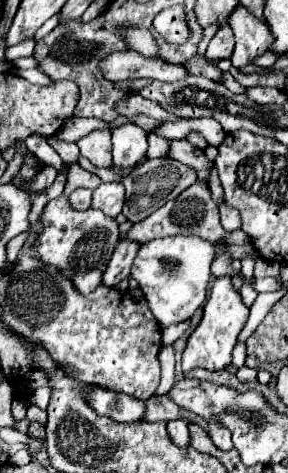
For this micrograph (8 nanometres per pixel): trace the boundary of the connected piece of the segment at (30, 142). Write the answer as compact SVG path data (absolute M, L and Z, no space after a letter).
M32 134L25 139L25 145L45 165L53 166L57 172L63 169L65 163L48 144L47 138L38 134Z

